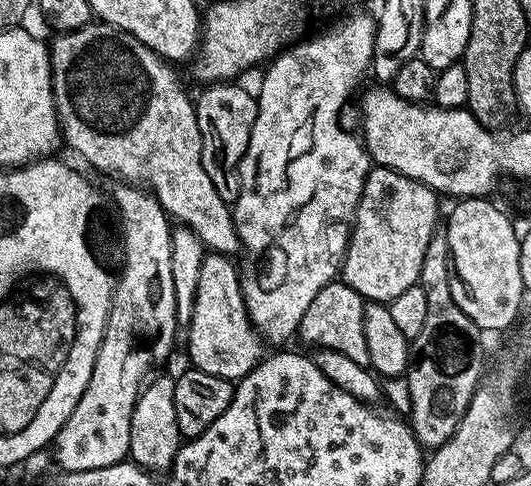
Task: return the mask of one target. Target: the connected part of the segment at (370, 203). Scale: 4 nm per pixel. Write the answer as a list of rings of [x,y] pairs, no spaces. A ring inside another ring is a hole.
[[[380,166],[370,167],[365,175],[363,194],[357,203],[357,212],[351,221],[349,244],[345,247],[345,259],[339,269],[340,279],[344,280],[351,290],[361,295],[361,299],[375,304],[388,306],[403,290],[411,290],[411,286],[421,279],[423,270],[423,254],[427,252],[427,242],[431,242],[433,233],[438,231],[437,224],[438,193],[420,184],[418,180],[407,178],[393,168]]]

